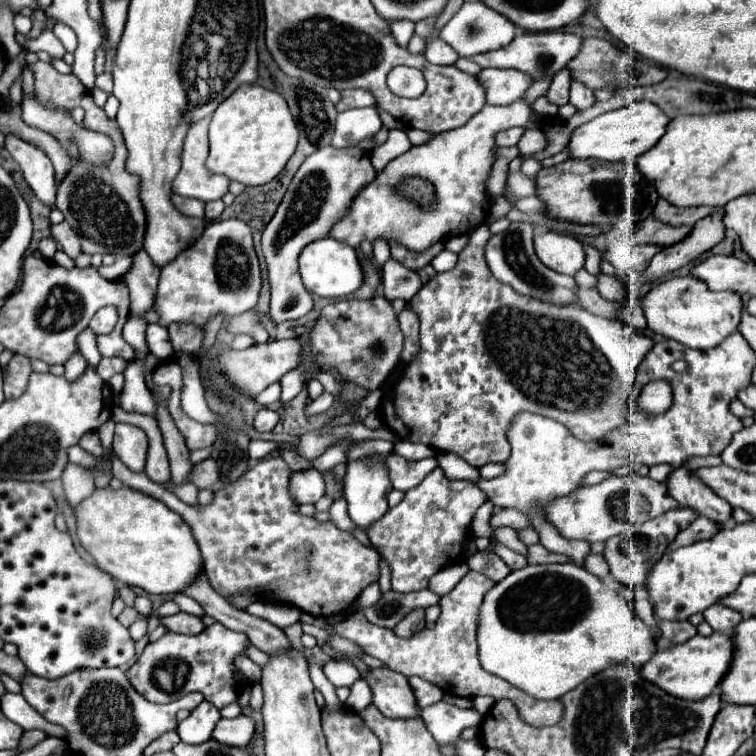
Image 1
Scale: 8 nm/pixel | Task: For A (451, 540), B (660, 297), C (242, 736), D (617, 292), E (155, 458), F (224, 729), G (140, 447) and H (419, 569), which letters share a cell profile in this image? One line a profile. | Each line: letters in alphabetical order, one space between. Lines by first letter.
A H
B
C F
D
E
G

